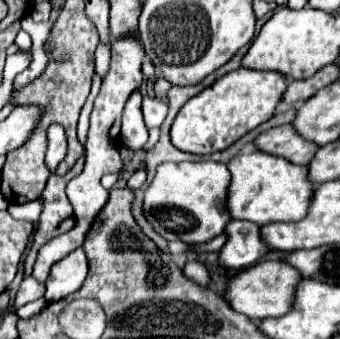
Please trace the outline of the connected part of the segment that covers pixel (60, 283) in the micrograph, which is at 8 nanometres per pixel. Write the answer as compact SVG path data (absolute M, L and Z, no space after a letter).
M75 249L71 251L65 259L57 261L51 271L49 271L49 279L47 279L47 293L45 299L47 303L55 303L65 299L67 295L75 293L81 289L83 281L87 277L87 257L83 249Z

